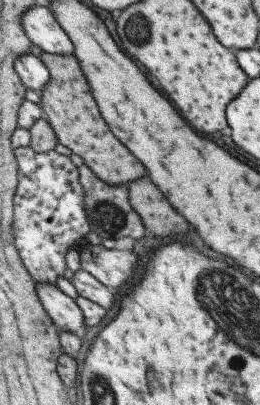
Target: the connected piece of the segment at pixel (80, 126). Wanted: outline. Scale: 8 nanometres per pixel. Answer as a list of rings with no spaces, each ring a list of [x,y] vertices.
[[[42,51],[38,58],[48,69],[50,78],[41,88],[41,111],[46,116],[45,121],[52,128],[57,142],[79,156],[83,164],[102,182],[116,186],[140,178],[144,174],[142,164],[110,134],[110,130],[102,122],[100,112],[96,110],[96,104],[90,96],[88,84],[76,64],[76,57]]]

